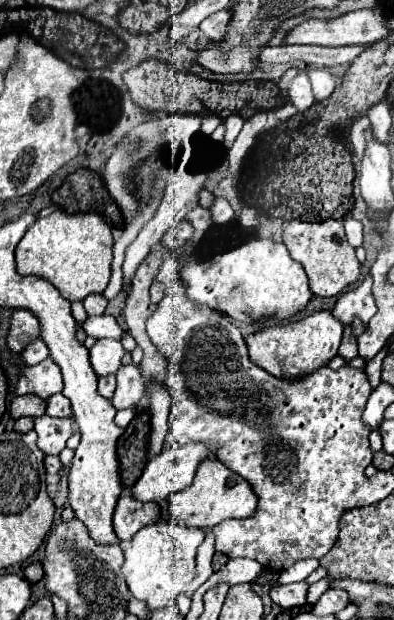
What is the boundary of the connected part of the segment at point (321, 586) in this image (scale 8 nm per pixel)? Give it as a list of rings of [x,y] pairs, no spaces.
[[[325,577],[325,579],[321,579],[321,581],[317,581],[317,583],[313,583],[313,585],[309,585],[309,591],[307,591],[307,603],[315,603],[325,591],[327,591],[327,583],[329,583],[331,579],[329,577]]]

